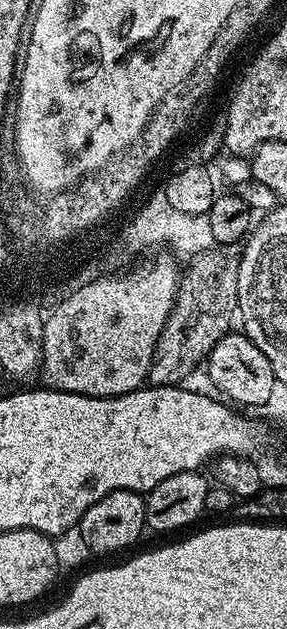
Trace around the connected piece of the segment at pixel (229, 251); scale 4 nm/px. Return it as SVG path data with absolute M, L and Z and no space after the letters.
M236 244L214 245L190 257L189 266L180 275L174 306L163 327L155 362L148 372L148 383L154 387L176 387L198 365L206 361L214 345L230 333L231 320L238 311L237 274L242 249Z

